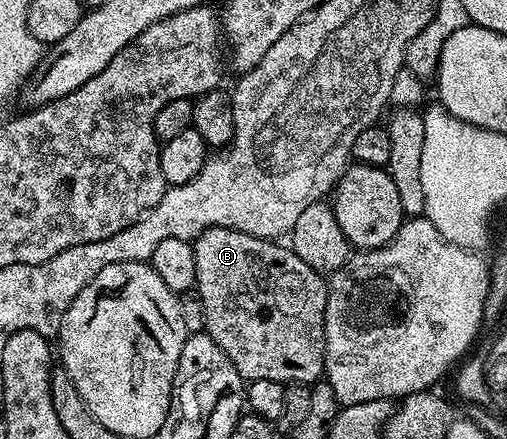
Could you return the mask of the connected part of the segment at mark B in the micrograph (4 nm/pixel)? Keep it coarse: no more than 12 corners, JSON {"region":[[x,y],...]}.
{"region":[[194,238],[204,333],[242,378],[325,372],[328,281],[288,245]]}

